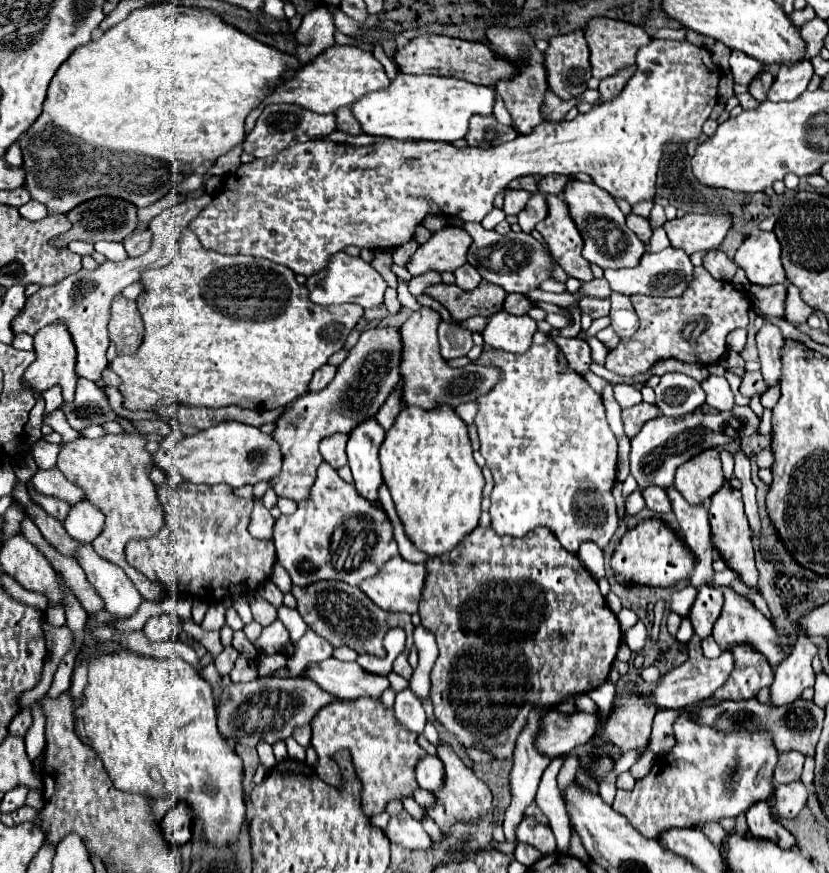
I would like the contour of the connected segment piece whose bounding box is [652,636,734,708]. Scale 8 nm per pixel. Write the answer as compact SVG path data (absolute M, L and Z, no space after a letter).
M692 636L692 640L688 642L688 660L678 668L670 670L666 676L662 676L658 688L652 690L652 702L656 704L656 708L684 708L696 704L704 698L710 698L720 686L724 686L732 670L734 670L734 656L730 650L724 650L722 656L710 660L702 654L700 638Z

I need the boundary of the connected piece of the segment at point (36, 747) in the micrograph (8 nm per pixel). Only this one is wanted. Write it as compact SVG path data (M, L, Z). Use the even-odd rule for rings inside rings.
M32 704L32 712L34 712L34 724L28 728L24 740L26 740L26 754L30 760L36 759L36 756L44 750L46 746L46 738L44 738L44 724L46 718L42 714L42 710L36 708L36 704Z

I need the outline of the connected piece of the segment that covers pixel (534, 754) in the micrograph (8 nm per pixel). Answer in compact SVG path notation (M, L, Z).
M530 714L528 718L528 724L524 726L522 734L518 736L516 740L516 748L514 748L514 764L512 764L512 770L510 770L510 790L512 790L512 802L506 810L506 818L504 818L504 834L506 834L506 840L516 844L516 830L518 830L518 824L520 820L524 818L524 812L526 808L534 802L534 796L536 796L536 788L538 788L538 782L540 782L540 776L544 772L544 768L548 766L550 758L546 754L542 754L540 750L536 750L534 746L534 736L536 732L540 730L540 718L542 714Z

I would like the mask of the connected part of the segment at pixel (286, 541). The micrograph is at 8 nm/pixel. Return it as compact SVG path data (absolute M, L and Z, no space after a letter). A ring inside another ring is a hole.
M328 462L320 464L310 498L300 502L294 514L282 514L272 528L278 564L288 570L292 582L298 586L308 586L318 580L342 580L358 586L358 582L374 576L382 564L398 554L392 530L392 520L382 504L366 502L366 498L358 496L354 482L342 480ZM336 532L342 532L342 552L334 550Z

